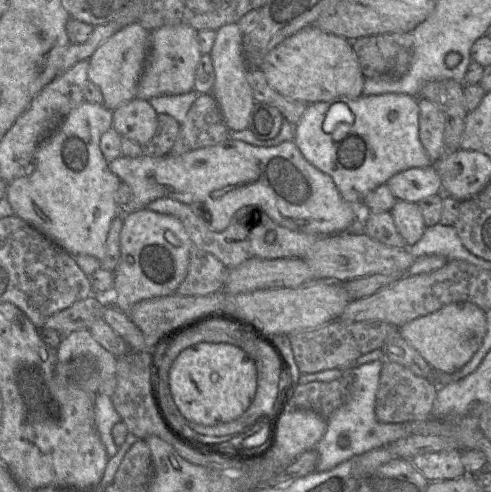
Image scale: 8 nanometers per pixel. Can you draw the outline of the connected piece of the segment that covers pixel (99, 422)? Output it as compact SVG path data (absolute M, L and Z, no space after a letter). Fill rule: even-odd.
M97 394L94 398L94 413L98 434L110 459L119 449L114 443L112 429L121 421L121 417L115 410L111 397L101 394Z

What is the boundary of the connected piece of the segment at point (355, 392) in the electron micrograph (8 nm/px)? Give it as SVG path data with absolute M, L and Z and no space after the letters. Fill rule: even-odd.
M386 360L368 362L345 371L344 403L327 419L327 429L316 445L318 462L316 471L328 471L340 463L370 450L387 446L411 435L409 423L383 423L375 413L376 395Z

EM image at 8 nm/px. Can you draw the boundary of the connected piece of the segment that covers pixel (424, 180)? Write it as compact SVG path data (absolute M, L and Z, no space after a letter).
M432 166L410 168L393 175L387 182L397 200L418 203L441 193L441 180Z

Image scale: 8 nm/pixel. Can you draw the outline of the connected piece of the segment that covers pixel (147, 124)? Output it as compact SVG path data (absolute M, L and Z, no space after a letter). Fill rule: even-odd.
M135 97L113 111L112 127L121 137L146 146L158 127L158 114L146 100Z

